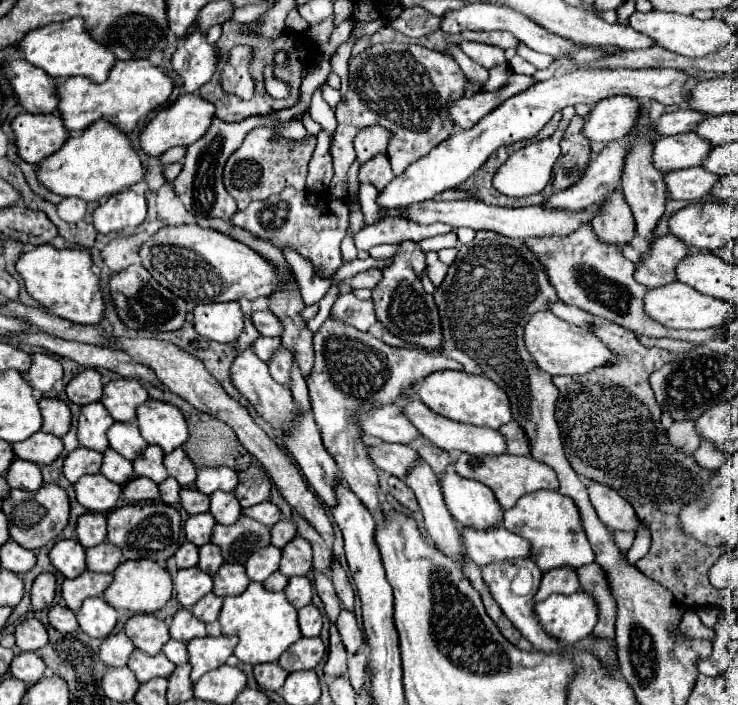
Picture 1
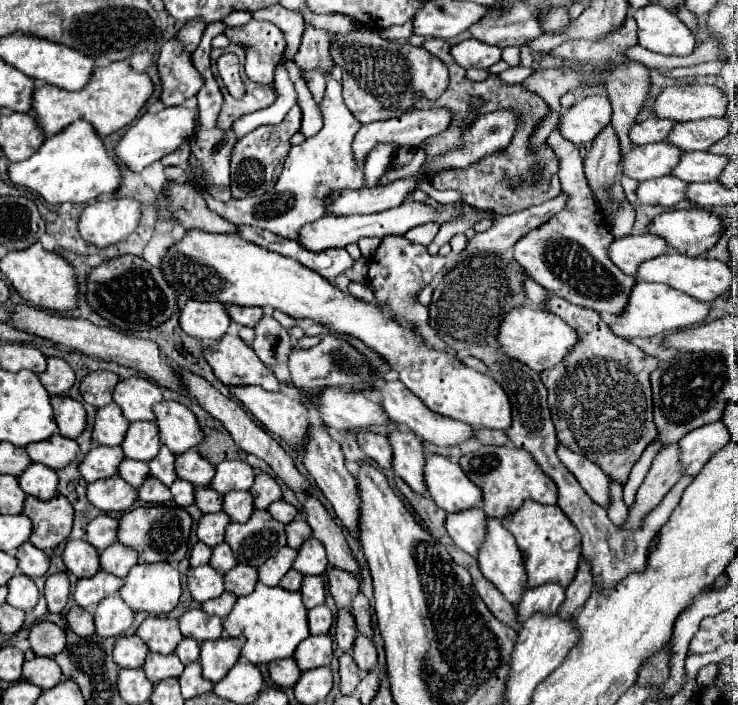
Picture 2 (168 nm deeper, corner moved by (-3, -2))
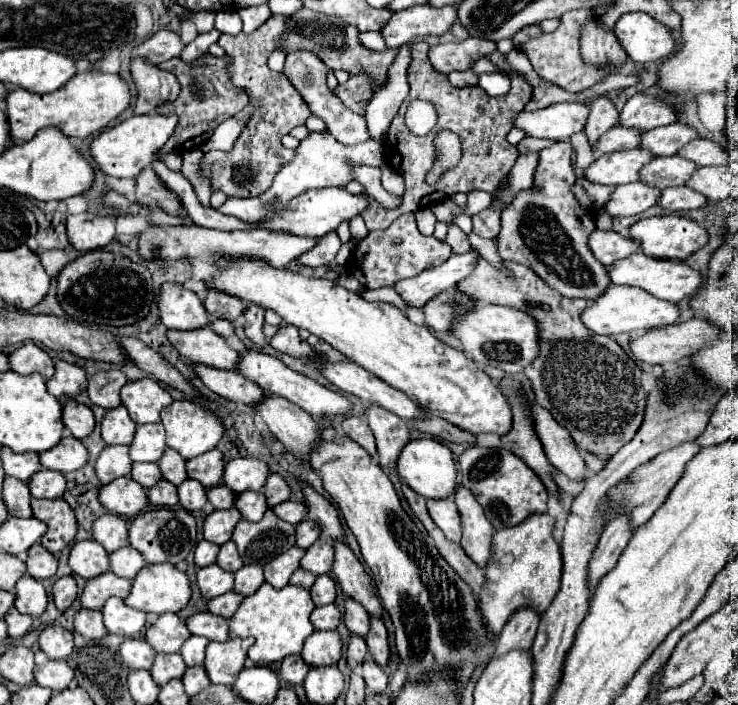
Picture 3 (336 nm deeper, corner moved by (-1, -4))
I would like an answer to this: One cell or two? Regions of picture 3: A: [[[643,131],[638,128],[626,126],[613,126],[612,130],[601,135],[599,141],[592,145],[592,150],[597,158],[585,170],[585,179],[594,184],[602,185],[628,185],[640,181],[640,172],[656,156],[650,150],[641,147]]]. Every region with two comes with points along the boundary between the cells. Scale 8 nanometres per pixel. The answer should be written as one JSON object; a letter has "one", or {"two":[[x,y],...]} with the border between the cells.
{"A":{"two":[[640,147],[618,149],[597,156]]}}

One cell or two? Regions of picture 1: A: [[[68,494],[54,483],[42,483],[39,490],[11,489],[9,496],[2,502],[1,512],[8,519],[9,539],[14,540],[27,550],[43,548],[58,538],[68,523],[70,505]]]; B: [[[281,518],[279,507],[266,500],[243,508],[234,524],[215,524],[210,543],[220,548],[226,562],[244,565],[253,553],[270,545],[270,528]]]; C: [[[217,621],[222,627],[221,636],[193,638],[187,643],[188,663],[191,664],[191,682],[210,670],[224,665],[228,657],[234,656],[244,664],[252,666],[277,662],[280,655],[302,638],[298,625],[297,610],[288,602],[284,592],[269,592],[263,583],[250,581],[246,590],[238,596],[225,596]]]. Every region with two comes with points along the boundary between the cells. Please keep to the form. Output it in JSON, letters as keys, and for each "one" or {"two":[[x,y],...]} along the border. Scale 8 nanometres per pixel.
{"A":"one","B":{"two":[[240,515],[256,519],[269,528]]},"C":{"two":[[222,635],[235,635],[237,637],[238,640],[233,653]]}}

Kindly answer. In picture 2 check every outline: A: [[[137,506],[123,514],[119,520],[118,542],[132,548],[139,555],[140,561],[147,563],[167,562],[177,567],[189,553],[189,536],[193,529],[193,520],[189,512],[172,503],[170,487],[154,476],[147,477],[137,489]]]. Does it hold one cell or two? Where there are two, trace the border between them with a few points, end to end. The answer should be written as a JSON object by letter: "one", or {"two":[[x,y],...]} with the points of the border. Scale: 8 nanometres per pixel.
{"A":{"two":[[170,502],[154,504],[139,504]]}}

